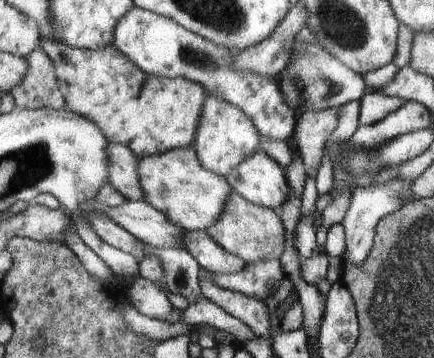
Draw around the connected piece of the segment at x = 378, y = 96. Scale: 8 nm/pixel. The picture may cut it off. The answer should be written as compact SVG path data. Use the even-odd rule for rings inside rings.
M380 90L369 91L358 101L358 125L371 126L401 108L405 102L403 98L389 97Z

